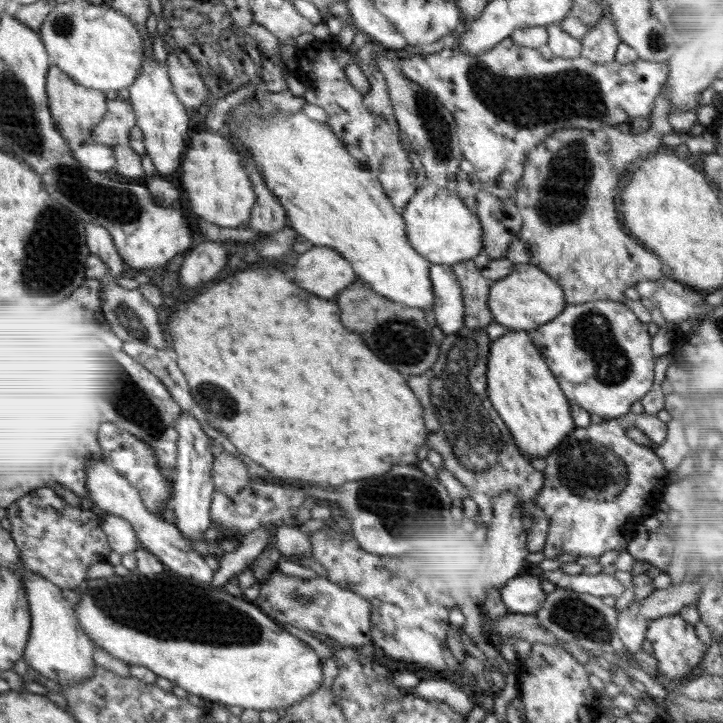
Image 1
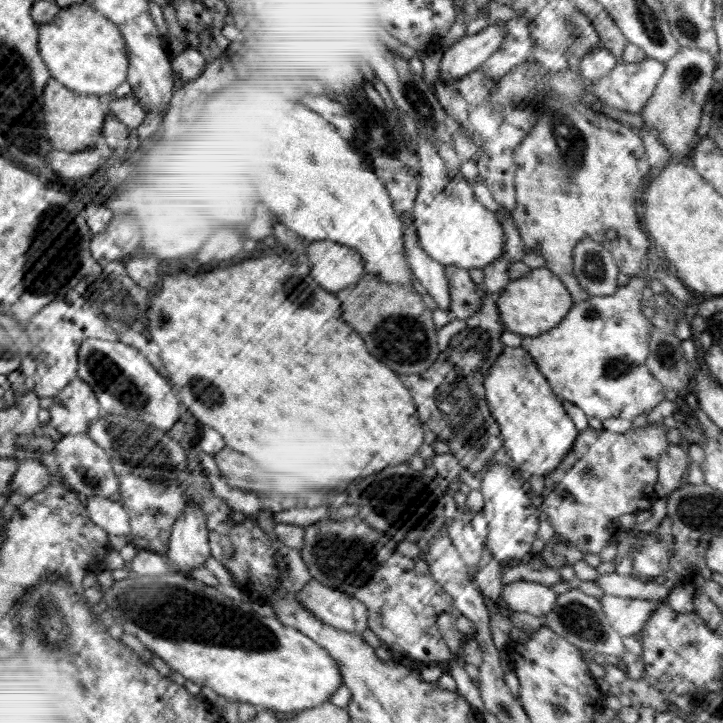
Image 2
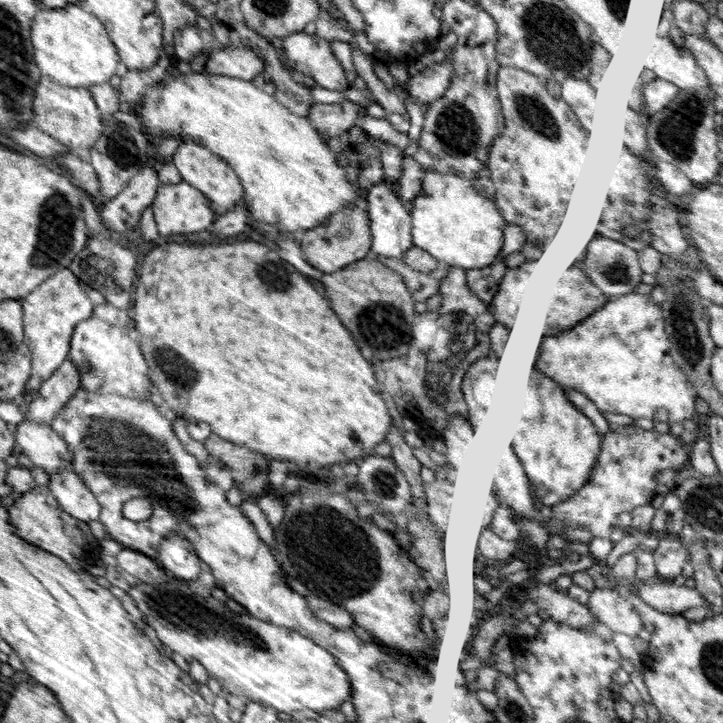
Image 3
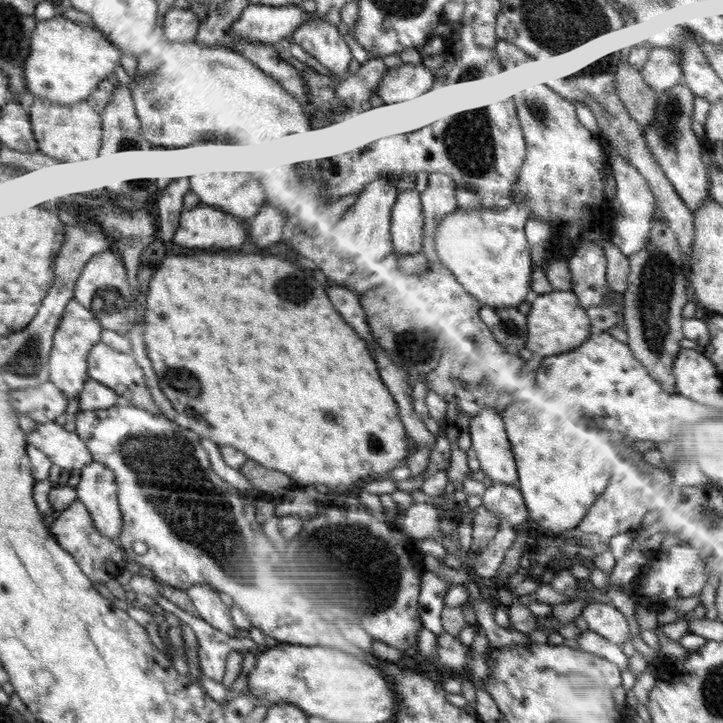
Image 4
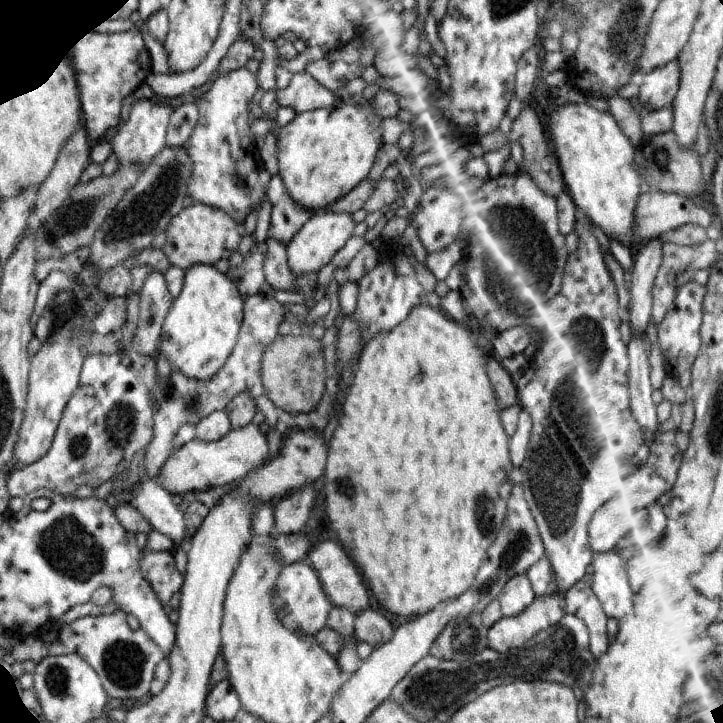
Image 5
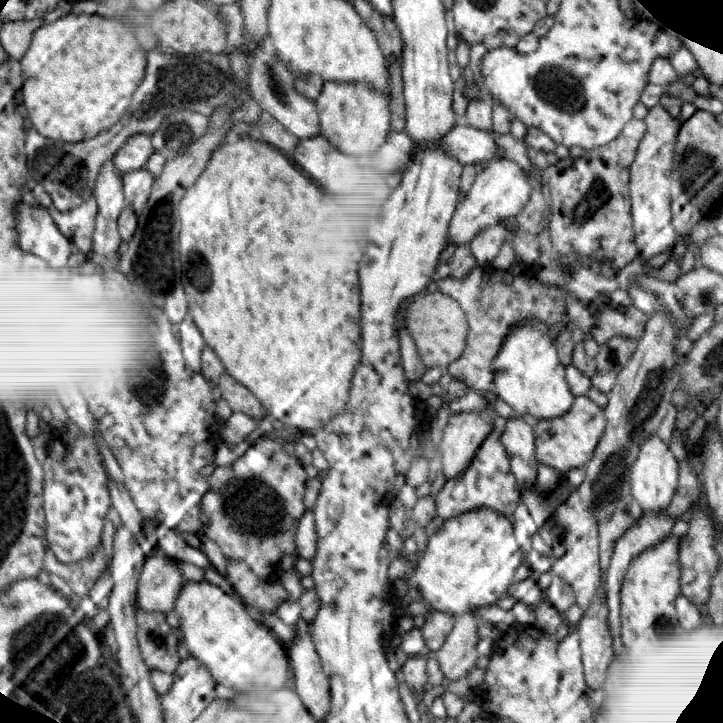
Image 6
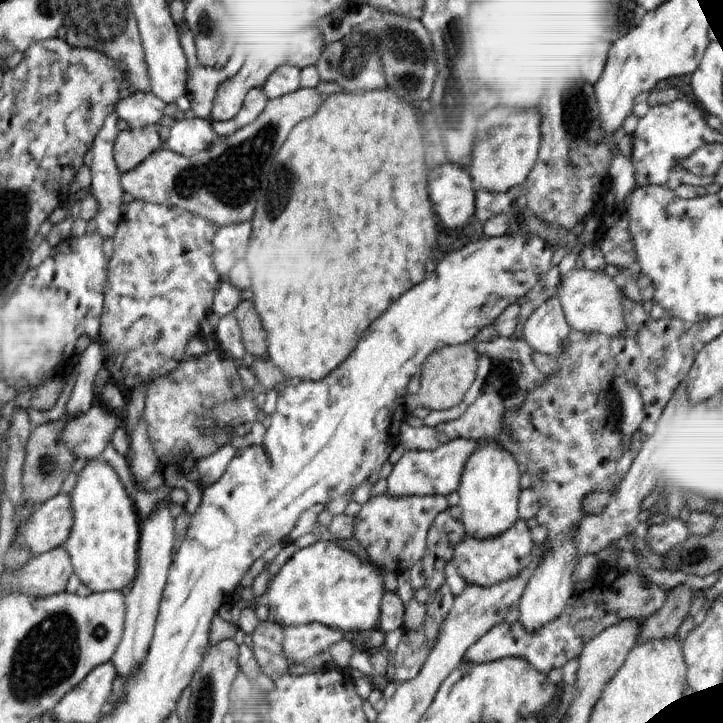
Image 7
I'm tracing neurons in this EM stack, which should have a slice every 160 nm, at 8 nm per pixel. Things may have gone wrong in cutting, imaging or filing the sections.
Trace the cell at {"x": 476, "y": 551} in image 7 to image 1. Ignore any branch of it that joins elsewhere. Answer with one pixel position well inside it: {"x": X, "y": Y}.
{"x": 527, "y": 299}

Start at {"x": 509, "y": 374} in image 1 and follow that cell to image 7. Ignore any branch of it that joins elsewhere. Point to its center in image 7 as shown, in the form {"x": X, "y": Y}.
{"x": 322, "y": 583}

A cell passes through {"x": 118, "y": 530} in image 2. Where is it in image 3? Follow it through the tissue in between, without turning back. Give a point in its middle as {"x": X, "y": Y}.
{"x": 74, "y": 497}

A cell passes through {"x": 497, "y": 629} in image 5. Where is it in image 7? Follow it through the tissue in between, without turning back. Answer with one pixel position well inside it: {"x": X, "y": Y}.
{"x": 305, "y": 48}

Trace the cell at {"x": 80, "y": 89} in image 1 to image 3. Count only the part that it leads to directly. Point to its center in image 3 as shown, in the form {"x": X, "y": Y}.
{"x": 72, "y": 116}

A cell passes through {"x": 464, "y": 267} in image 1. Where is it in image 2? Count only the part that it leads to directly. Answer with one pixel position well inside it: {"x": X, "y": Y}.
{"x": 466, "y": 296}

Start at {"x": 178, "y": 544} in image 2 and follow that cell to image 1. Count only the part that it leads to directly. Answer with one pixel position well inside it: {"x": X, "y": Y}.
{"x": 194, "y": 477}

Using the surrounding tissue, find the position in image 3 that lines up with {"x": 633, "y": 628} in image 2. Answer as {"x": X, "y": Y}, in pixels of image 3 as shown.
{"x": 644, "y": 634}

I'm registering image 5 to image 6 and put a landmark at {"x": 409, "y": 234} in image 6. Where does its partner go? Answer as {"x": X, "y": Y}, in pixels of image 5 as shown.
{"x": 274, "y": 470}

